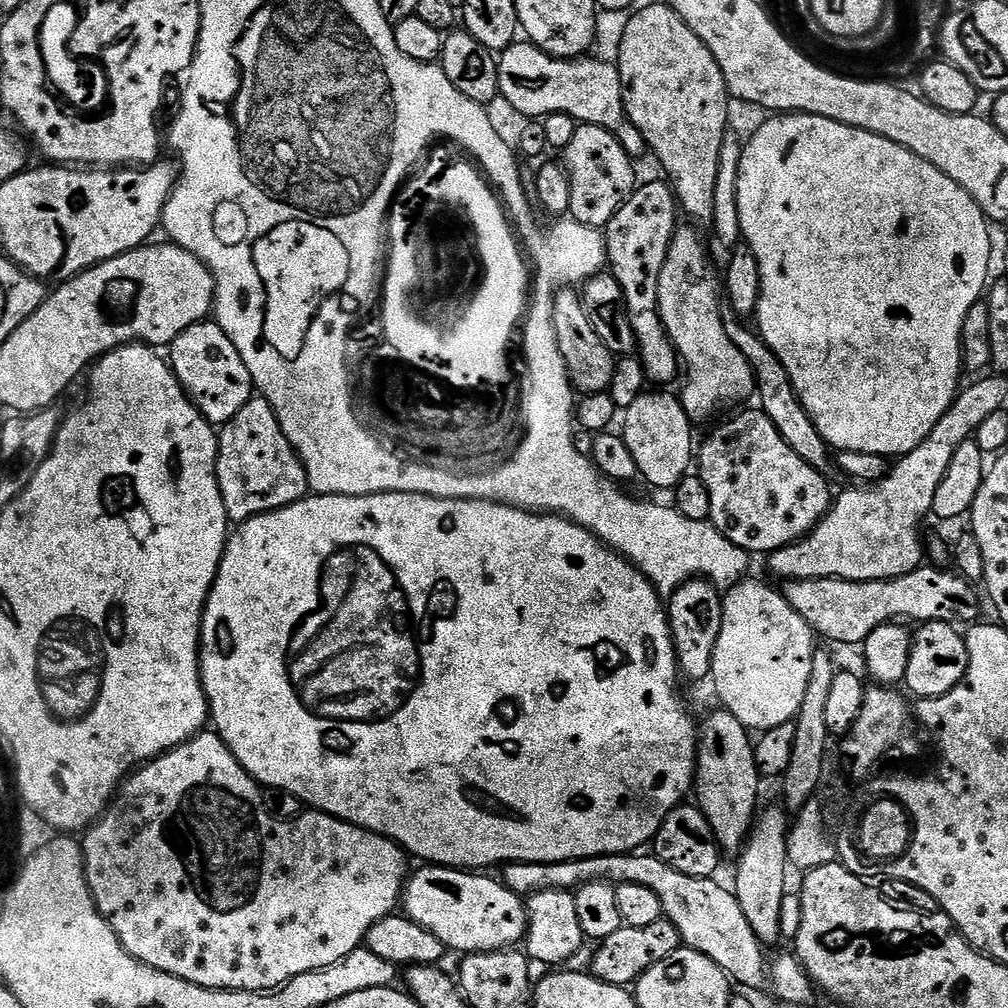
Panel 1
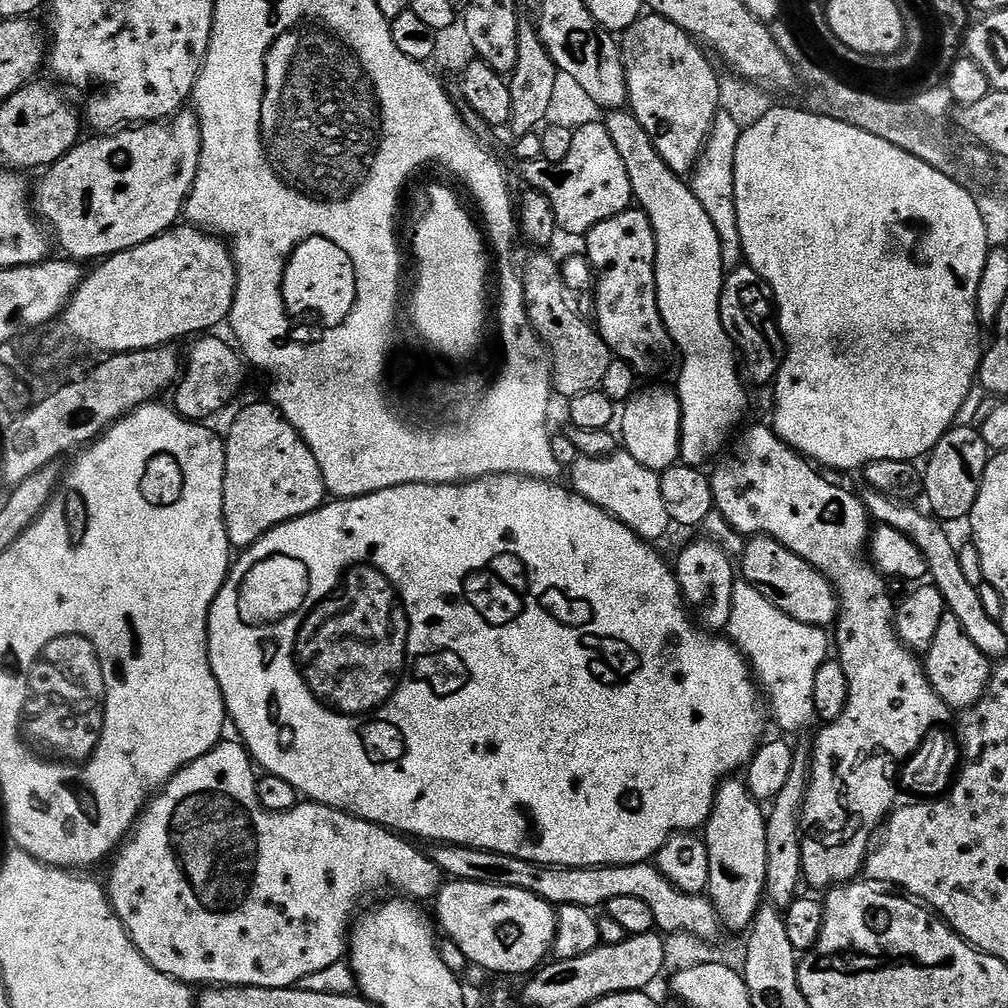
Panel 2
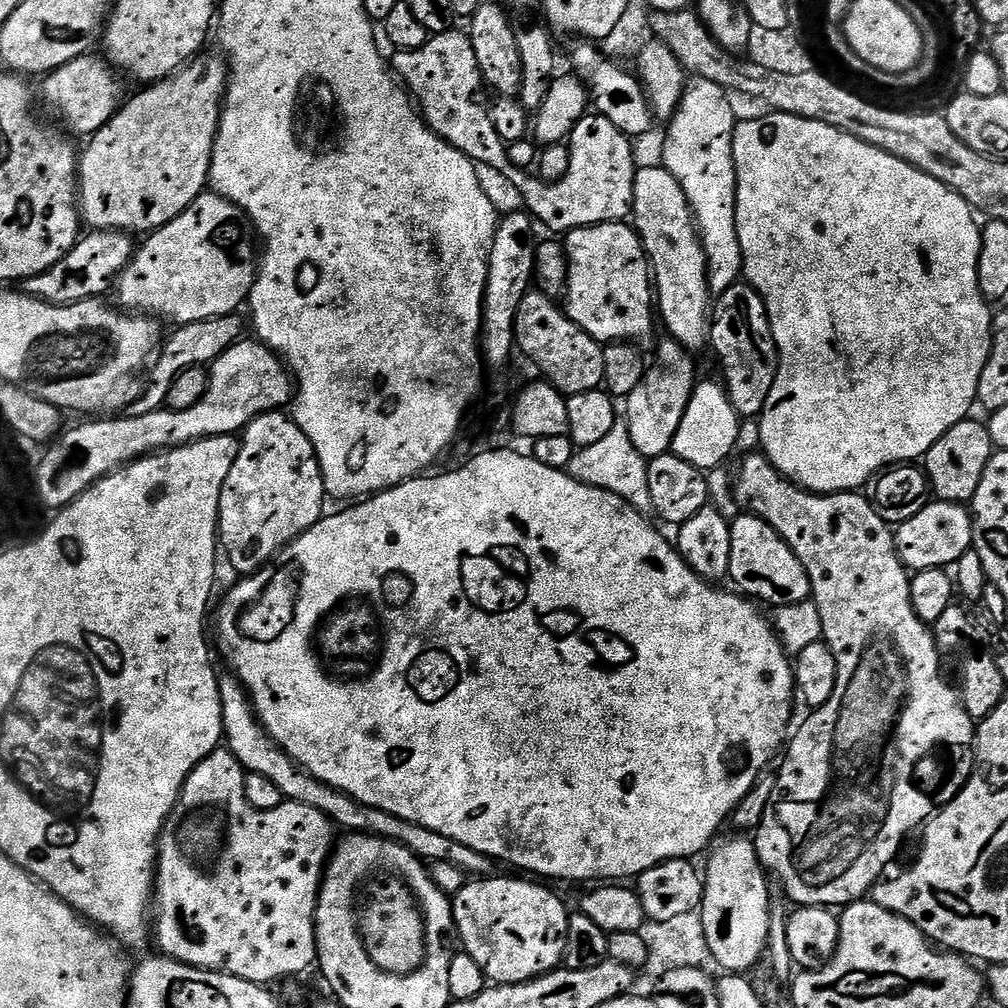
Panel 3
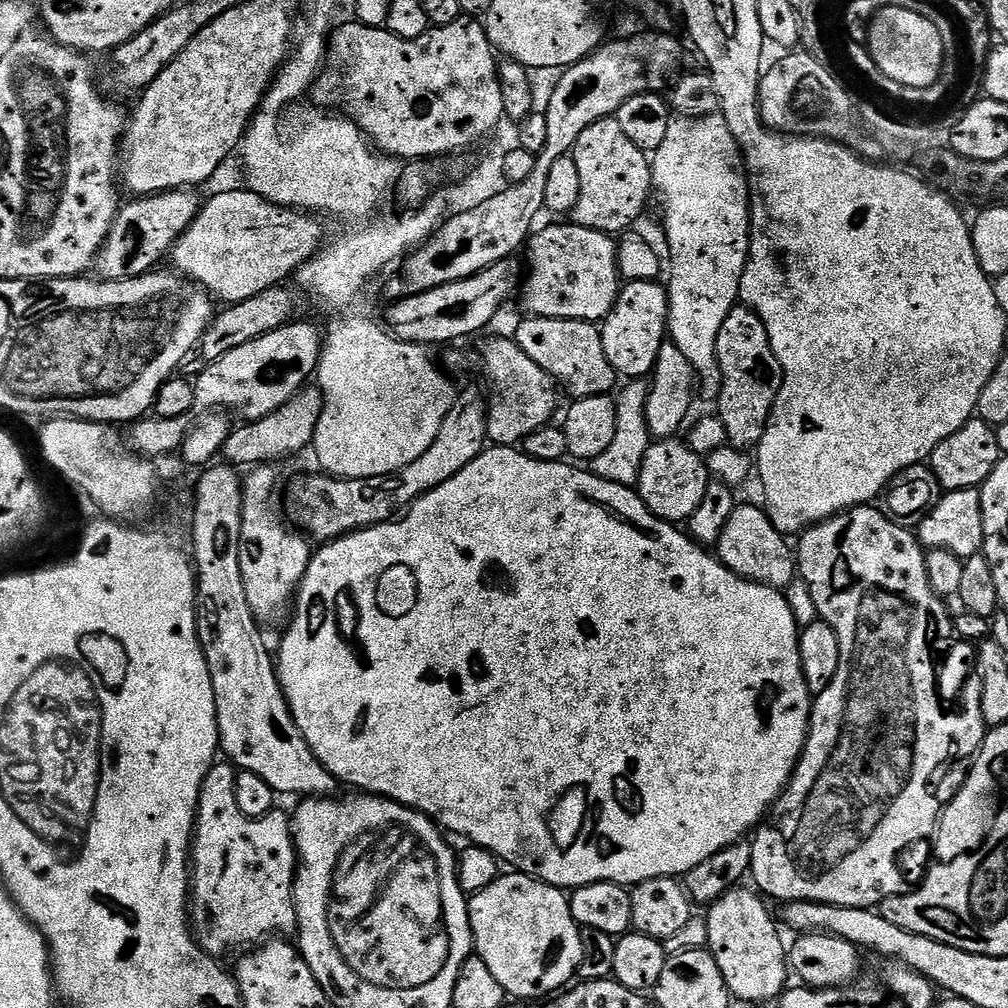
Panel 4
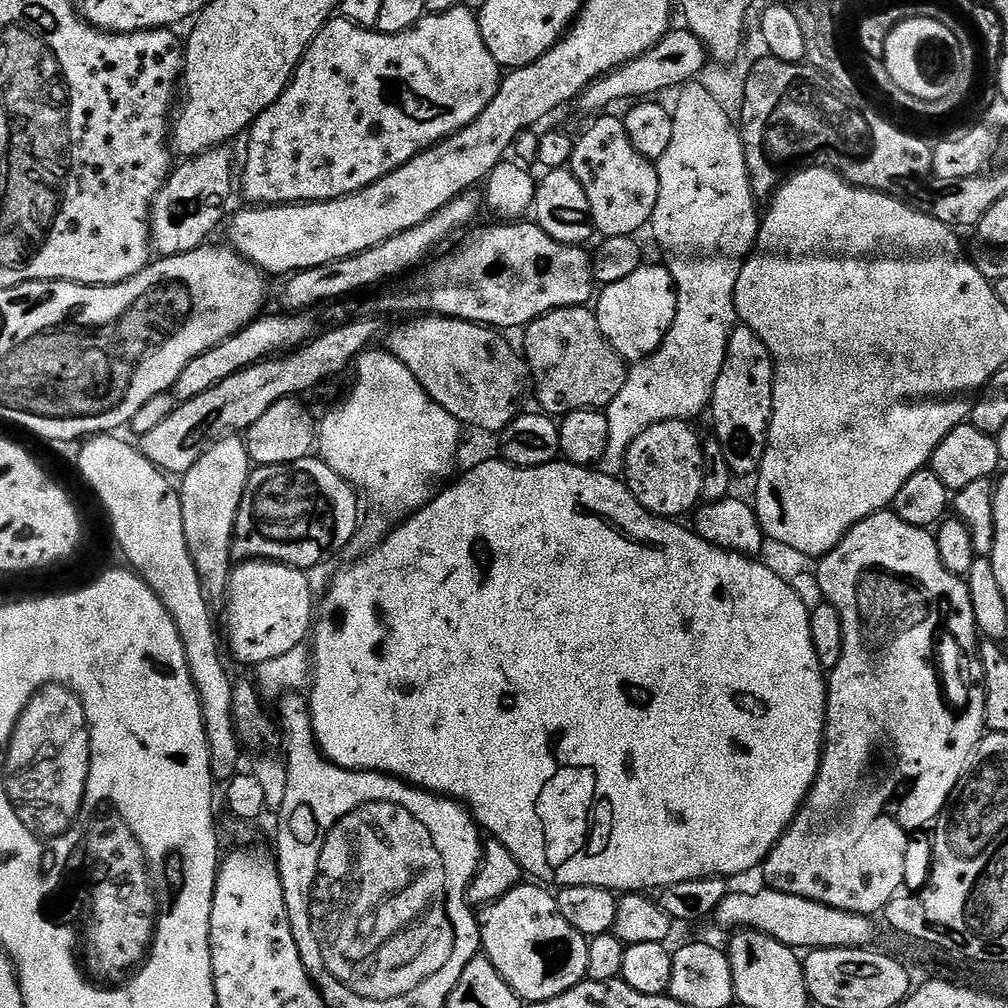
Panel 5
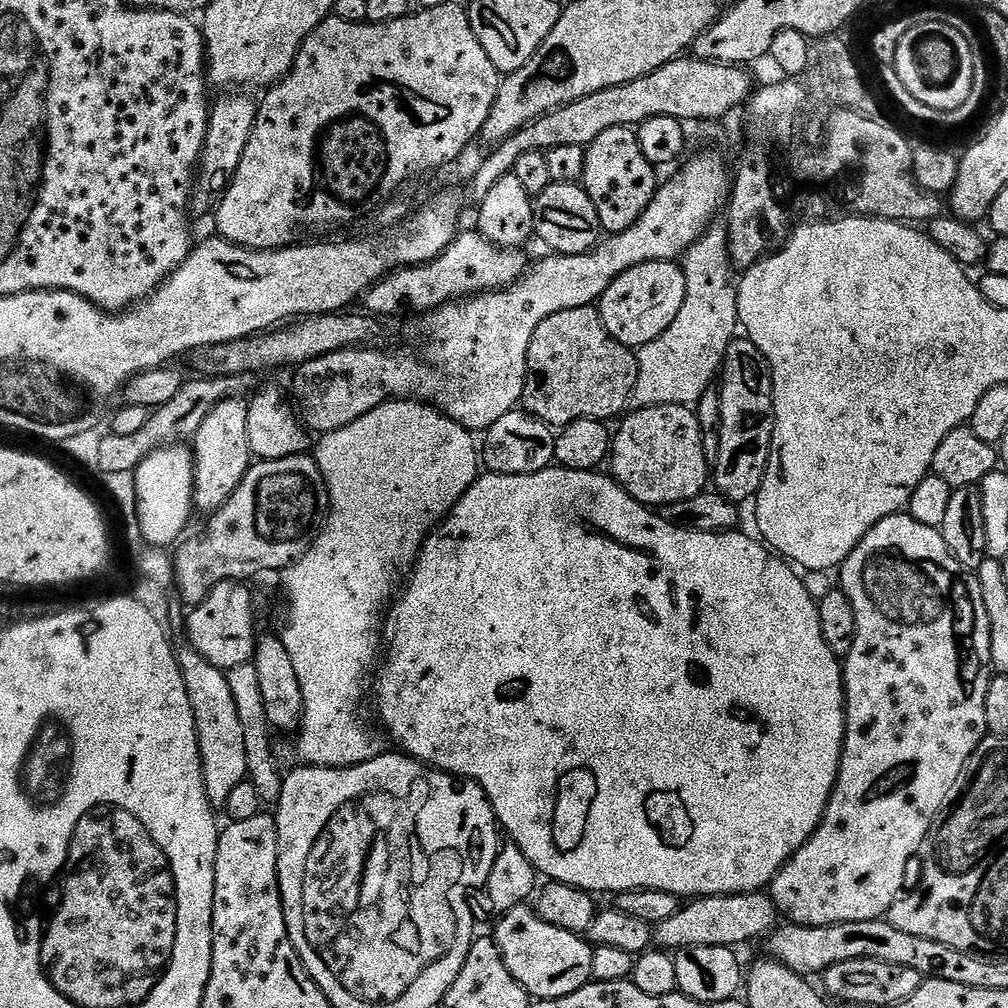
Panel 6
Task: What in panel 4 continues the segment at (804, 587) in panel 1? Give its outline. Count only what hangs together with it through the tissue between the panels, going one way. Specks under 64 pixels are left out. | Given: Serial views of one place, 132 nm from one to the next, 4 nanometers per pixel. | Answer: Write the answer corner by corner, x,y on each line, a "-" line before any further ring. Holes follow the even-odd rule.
741,503
734,514
730,514
730,522
726,522
720,541
714,546
714,552
720,563
731,568
734,574
784,590
798,576
798,561
790,544
788,548
784,540
787,540
785,533
779,532
772,525
763,507
755,508
752,504

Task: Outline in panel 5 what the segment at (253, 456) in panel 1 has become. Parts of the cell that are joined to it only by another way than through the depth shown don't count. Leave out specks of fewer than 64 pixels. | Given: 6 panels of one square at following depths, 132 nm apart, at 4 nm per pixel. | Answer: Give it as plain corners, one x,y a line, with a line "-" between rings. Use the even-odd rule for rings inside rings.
245,560
237,563
233,567
231,574
228,576
228,590
222,601
222,607
224,607
224,624
222,620
222,632
226,637
226,648
232,651
232,656
236,660
241,660
244,664
250,664
250,666
257,666
262,662
268,662
270,659
282,658
286,654
290,654
290,650
301,647
309,639
312,626
314,623
314,589
309,573
302,568
291,568
289,564
279,564
277,560

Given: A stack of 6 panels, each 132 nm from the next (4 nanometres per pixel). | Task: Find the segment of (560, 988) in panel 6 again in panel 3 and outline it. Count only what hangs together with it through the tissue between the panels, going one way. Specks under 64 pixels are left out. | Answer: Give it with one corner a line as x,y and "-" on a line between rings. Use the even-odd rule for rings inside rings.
476,878
464,885
463,890
458,893
452,900
452,913
454,914
454,922
458,933
459,943
462,945
463,951
470,954
470,958
474,958
474,962
478,962
478,966
482,966
485,977
489,981
498,984
517,984
518,982
526,982
538,978
547,972
553,972
556,968
561,967
564,963
564,951
566,950
566,934
568,933
569,909
564,909
564,904
551,892
548,888
543,888
543,883
533,882
528,878
520,878
524,880
500,880
501,878

